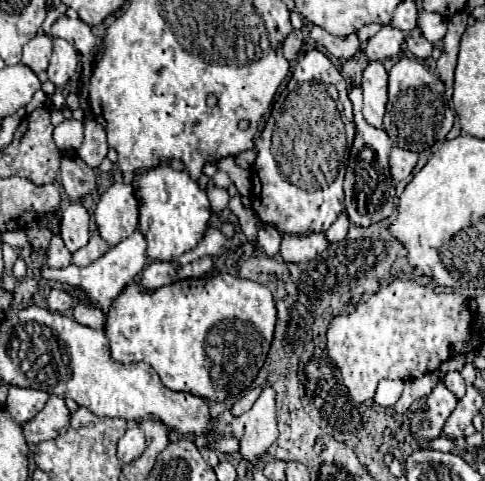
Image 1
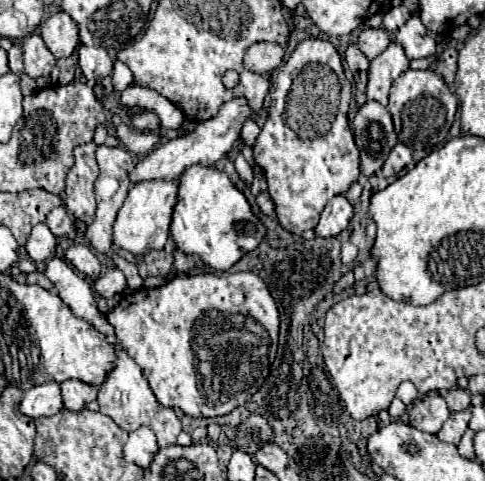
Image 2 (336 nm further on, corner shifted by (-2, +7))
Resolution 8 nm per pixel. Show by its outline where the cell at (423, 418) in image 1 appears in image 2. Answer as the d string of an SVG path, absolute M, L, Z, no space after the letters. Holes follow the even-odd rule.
M439 393L425 395L419 401L415 401L413 407L409 409L409 425L419 431L437 435L443 423L449 419L449 415L451 413L449 413L447 401Z

